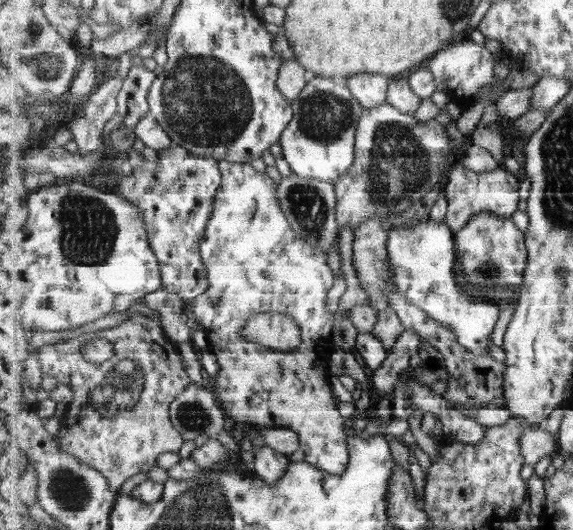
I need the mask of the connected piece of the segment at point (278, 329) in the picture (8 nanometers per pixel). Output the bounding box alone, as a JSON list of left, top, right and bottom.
[241,313,301,352]

